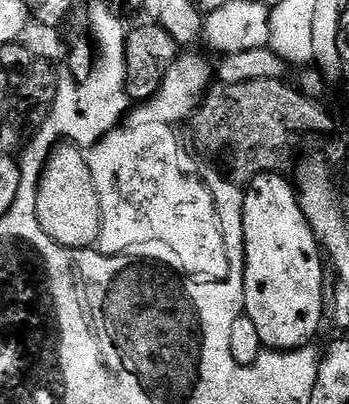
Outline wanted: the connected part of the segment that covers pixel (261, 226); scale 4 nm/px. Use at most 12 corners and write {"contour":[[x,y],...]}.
{"contour":[[282,173],[244,197],[245,318],[263,348],[322,327],[324,252]]}

